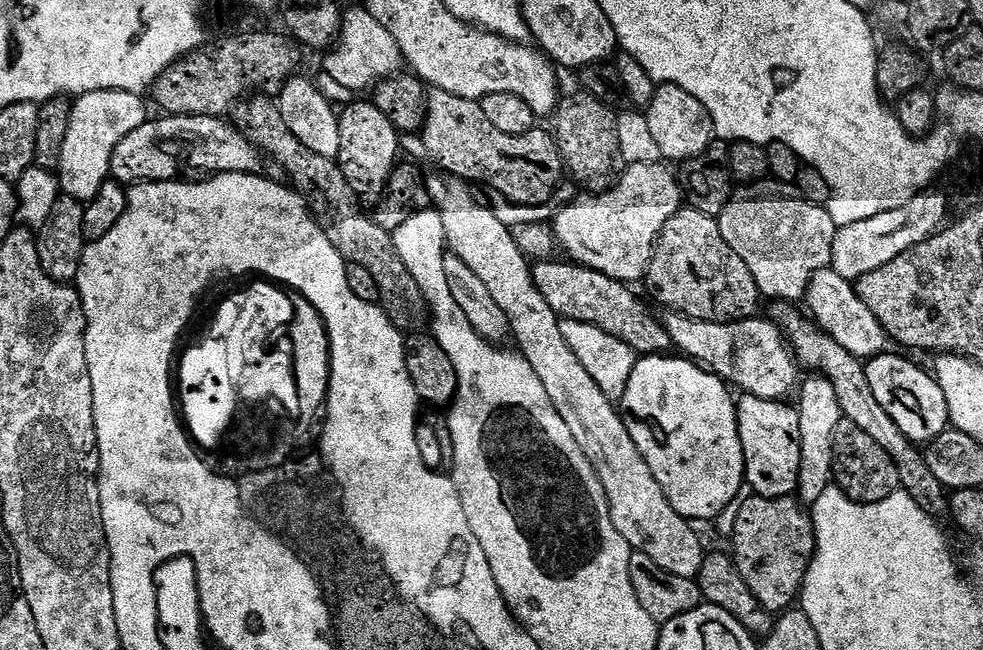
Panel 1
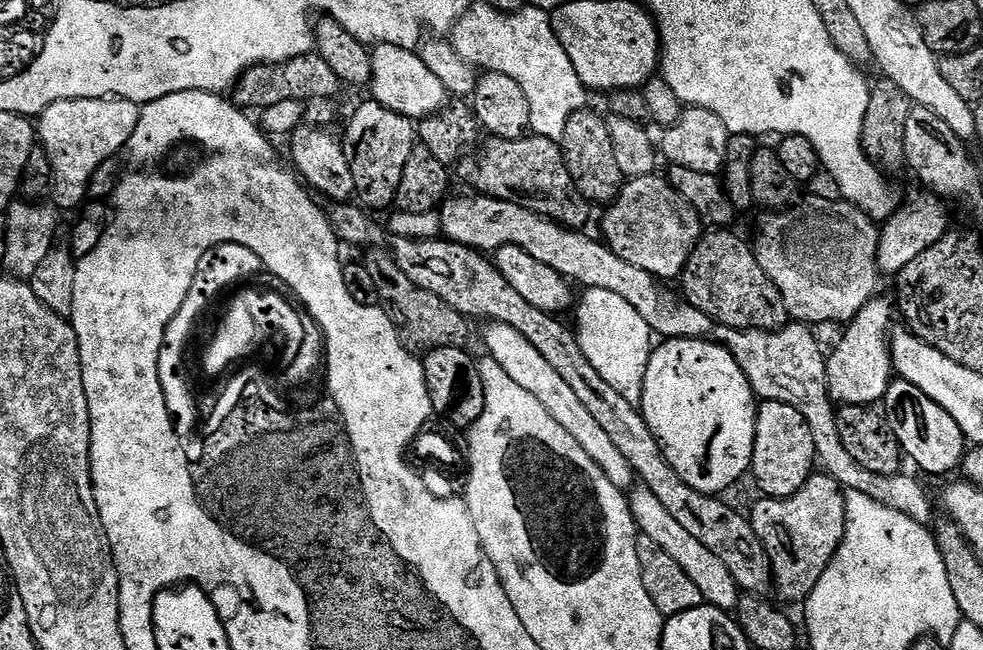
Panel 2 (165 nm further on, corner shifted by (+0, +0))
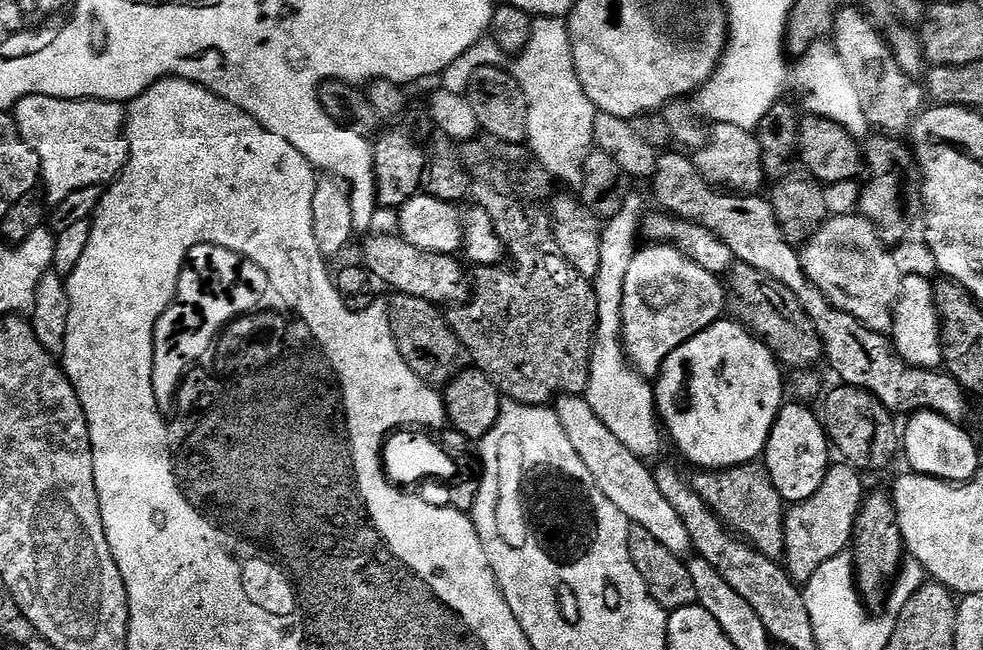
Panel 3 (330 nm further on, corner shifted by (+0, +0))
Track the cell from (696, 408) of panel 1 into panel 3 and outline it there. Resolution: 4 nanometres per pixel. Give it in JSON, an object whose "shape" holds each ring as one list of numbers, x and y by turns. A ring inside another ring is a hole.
{"shape":[[721,318,702,330,690,342,678,346,666,358,654,384,656,406,663,427,672,435,680,452,700,470,733,468,759,461,768,445,768,435,776,416,785,403,781,365,764,341,753,336,743,324,732,318]]}

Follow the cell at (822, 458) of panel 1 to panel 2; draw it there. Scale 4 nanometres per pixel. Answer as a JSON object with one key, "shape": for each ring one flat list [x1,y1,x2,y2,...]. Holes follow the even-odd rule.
{"shape":[[880,299,869,300,861,312,843,329,844,337,837,342,836,349,827,353,828,395,837,405,879,405,886,390,892,385,894,369,889,340,890,329,893,327,891,324,894,304,891,299]]}

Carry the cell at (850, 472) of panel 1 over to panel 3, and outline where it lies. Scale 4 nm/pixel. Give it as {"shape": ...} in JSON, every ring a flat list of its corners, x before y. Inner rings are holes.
{"shape":[[841,383,839,385,840,388,836,388,833,390,832,393,829,394,828,397,824,400,824,412,822,411,822,423,824,425,824,431,828,433,828,438,833,449,836,448,838,451,841,452,843,459,847,461,847,463,855,466,857,469,865,470,864,468,869,468,870,471,876,472,879,468,884,468,887,466,888,463,891,462,895,456,898,456,898,453,901,451,902,448,902,440,901,437,898,435,898,424,896,428,896,424,894,421,893,413,889,412,886,406,882,406,882,402,878,402,878,398,874,398,867,392,866,390,862,390,861,388,852,388,850,385]]}

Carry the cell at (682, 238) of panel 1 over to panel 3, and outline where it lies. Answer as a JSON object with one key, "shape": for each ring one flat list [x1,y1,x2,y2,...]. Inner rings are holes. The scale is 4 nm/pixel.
{"shape":[[741,263,731,269,728,278,726,288,730,293,731,315,753,336,759,336,785,369,812,370,817,367,816,363,824,360,824,343,818,338,818,330,814,330,814,322,810,322,806,310,802,310,790,290,781,288,774,278,762,274,762,270]]}

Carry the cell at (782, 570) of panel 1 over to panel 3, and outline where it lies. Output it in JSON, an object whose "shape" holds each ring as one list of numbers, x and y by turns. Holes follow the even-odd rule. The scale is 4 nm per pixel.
{"shape":[[847,462,833,463,822,478,822,486,801,504,792,504,784,517,783,567,797,584,803,586,814,578,822,562,841,555,853,543,856,519,864,504,866,487,860,481,861,473]]}

